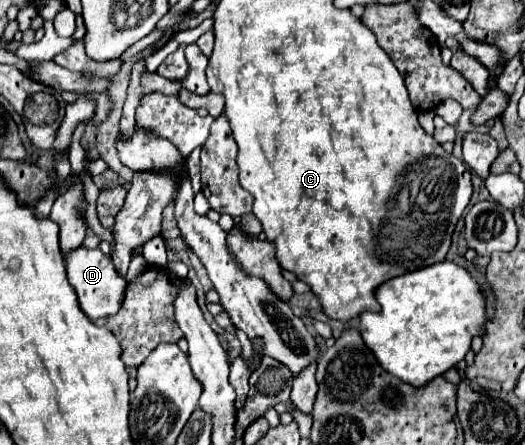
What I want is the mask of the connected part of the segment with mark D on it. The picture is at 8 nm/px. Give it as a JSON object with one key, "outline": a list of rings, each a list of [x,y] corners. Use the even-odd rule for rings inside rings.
{"outline":[[[79,247],[75,249],[75,253],[65,255],[65,263],[67,263],[69,283],[75,289],[77,299],[79,299],[79,307],[91,321],[97,321],[99,317],[115,315],[115,311],[119,311],[119,305],[123,303],[123,289],[127,281],[117,275],[111,257],[103,255],[101,249]]]}

